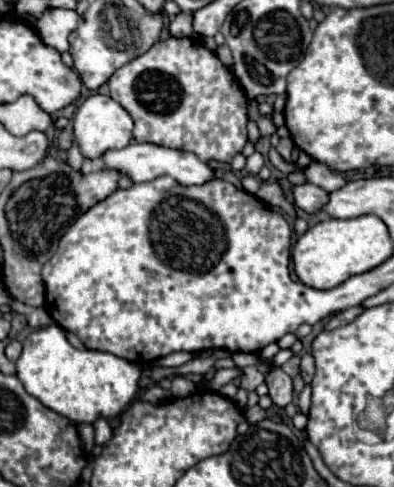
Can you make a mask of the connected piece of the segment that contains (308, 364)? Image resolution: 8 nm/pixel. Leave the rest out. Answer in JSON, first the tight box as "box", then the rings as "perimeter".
{"box":[300,353,314,383],"perimeter":[[[306,353],[306,355],[302,357],[300,369],[302,369],[302,379],[304,379],[304,383],[312,383],[312,377],[314,377],[314,357],[312,357],[312,353]]]}

